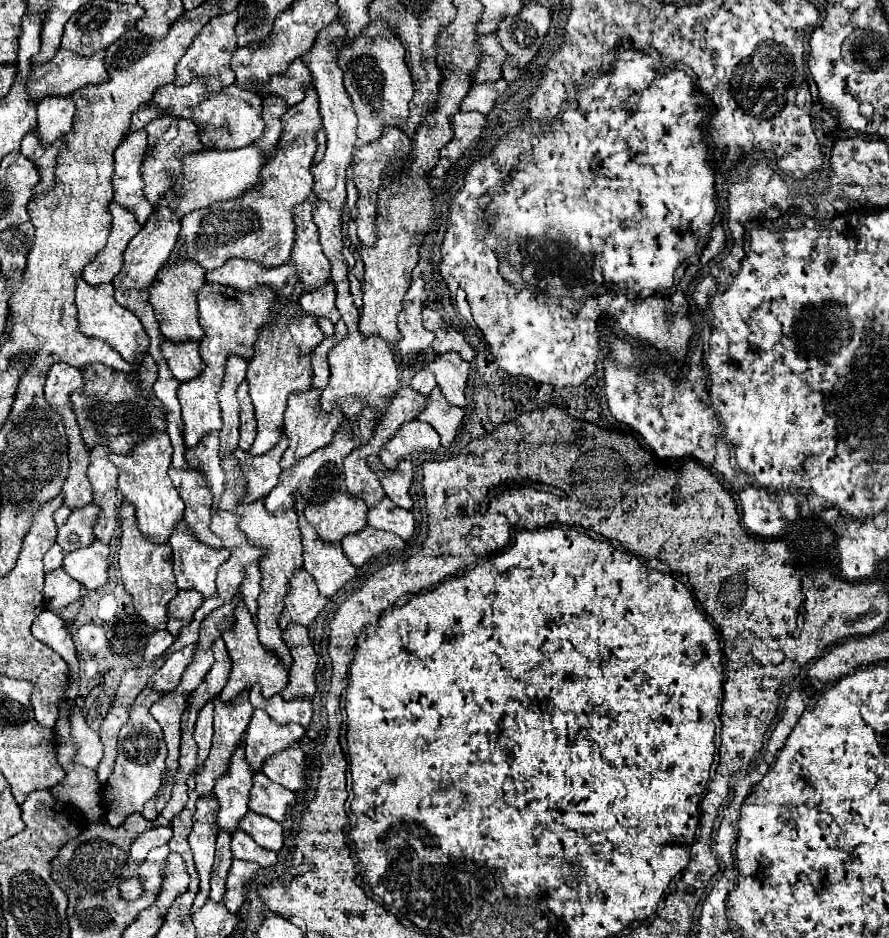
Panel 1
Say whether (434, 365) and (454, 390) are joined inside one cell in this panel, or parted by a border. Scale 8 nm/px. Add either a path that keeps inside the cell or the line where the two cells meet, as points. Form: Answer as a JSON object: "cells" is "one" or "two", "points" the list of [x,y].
{"cells":"one","points":[[445,378]]}

